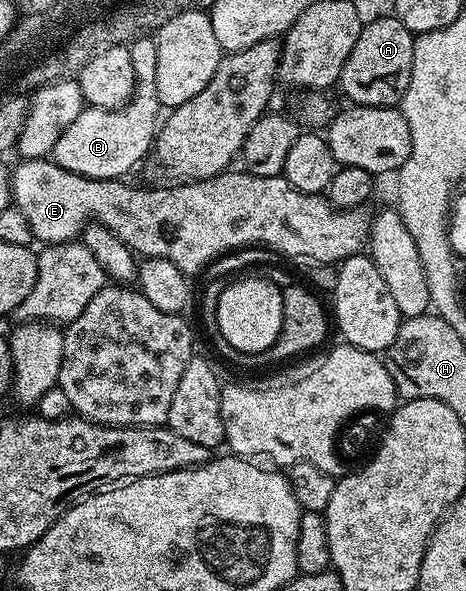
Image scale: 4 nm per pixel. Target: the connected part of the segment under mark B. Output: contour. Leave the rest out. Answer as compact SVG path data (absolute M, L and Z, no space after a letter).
M155 37L137 38L129 45L135 72L135 93L120 109L84 107L81 115L61 131L53 160L65 171L98 181L126 178L127 172L152 152L161 124L161 106L157 97L157 47Z

